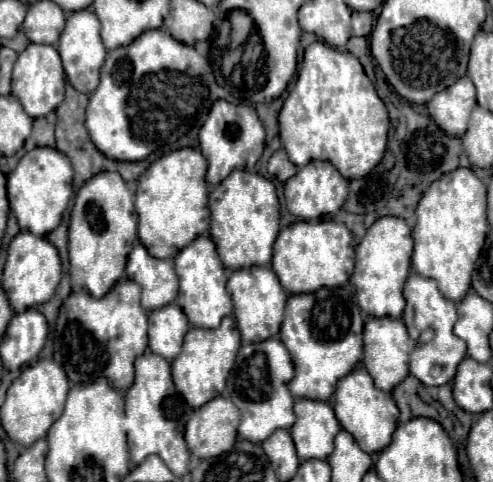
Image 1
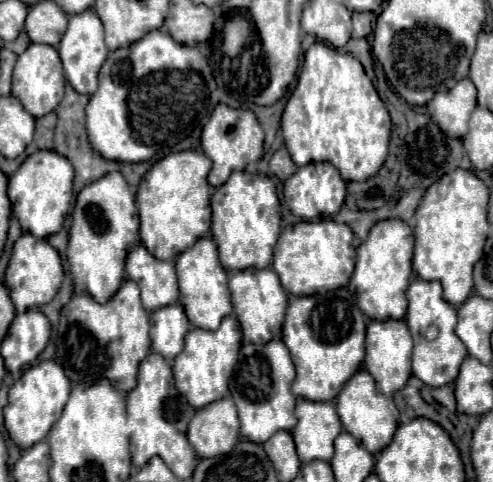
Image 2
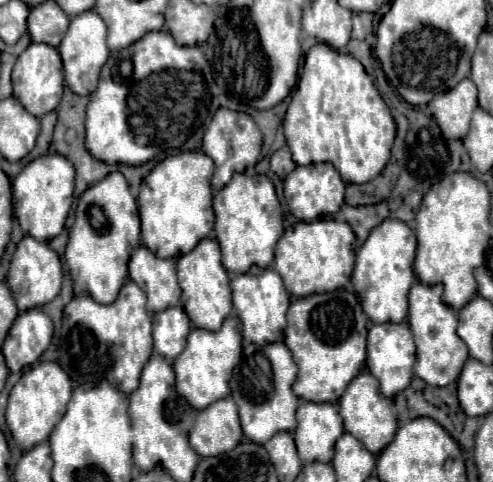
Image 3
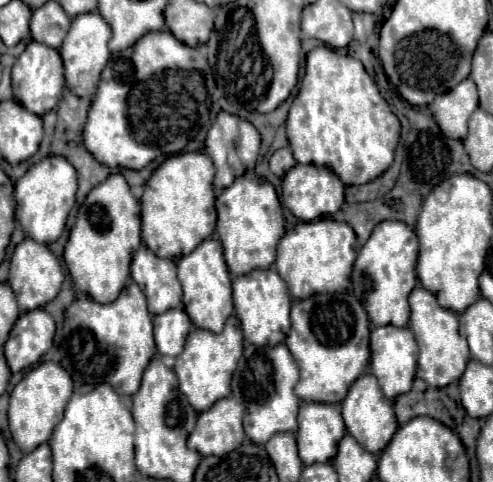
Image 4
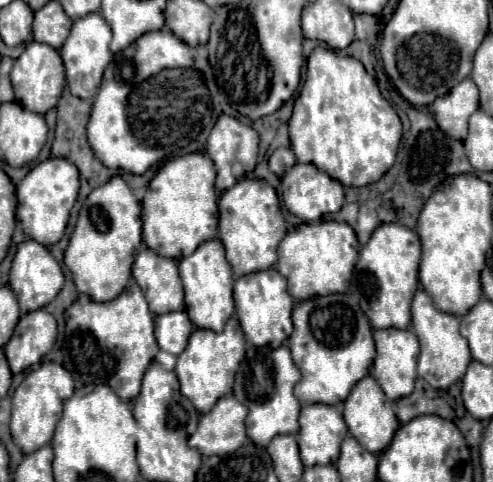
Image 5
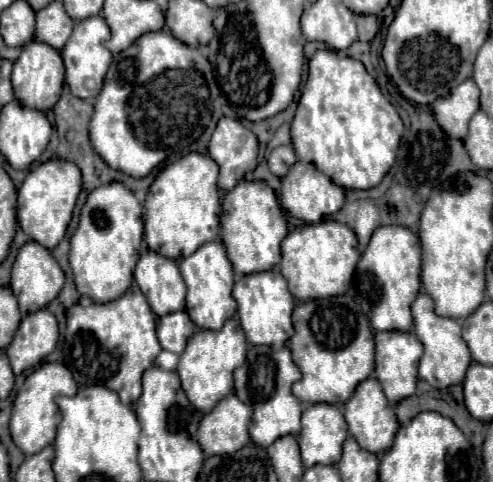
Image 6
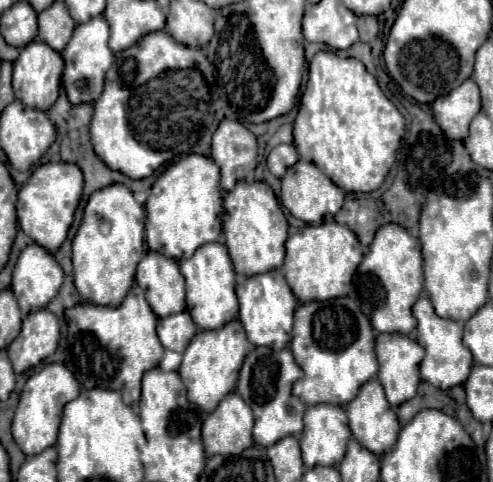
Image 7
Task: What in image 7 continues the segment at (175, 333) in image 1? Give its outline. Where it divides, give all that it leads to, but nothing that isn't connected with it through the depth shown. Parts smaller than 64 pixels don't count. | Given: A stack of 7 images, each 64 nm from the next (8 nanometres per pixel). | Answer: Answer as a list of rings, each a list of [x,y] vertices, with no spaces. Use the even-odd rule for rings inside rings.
[[[188,312],[172,314],[158,320],[158,338],[166,350],[184,352],[196,330],[198,328],[194,320],[188,316]]]

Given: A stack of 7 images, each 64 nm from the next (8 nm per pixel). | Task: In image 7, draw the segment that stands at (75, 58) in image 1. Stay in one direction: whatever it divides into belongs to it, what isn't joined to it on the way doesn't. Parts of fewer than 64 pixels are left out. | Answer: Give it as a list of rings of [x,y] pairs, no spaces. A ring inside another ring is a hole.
[[[96,16],[84,24],[76,26],[76,32],[72,34],[72,40],[62,52],[64,58],[64,76],[62,76],[62,86],[68,94],[68,100],[72,104],[92,104],[94,100],[100,98],[100,92],[104,90],[104,74],[110,68],[114,54],[108,48],[108,22],[104,16]]]

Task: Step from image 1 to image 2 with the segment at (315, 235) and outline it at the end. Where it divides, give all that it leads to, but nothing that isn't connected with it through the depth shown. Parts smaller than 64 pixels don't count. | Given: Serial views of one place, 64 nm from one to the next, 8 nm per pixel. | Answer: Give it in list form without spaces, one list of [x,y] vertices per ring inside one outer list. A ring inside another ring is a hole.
[[[318,220],[318,222],[298,222],[282,230],[272,268],[278,272],[280,282],[288,294],[308,296],[316,292],[330,292],[348,284],[354,272],[356,250],[352,246],[354,232],[348,224],[340,224],[334,220]]]

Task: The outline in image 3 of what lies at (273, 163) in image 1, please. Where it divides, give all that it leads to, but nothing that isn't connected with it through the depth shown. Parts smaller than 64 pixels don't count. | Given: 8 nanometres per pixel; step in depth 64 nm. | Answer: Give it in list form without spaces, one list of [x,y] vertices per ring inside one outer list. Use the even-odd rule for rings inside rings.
[[[286,146],[280,148],[280,150],[276,150],[276,152],[272,154],[272,158],[270,158],[270,168],[272,168],[272,172],[278,174],[280,178],[288,176],[288,172],[292,172],[292,170],[296,168],[296,164],[294,164],[294,160],[292,160],[292,154],[290,154],[290,150],[288,150]]]

